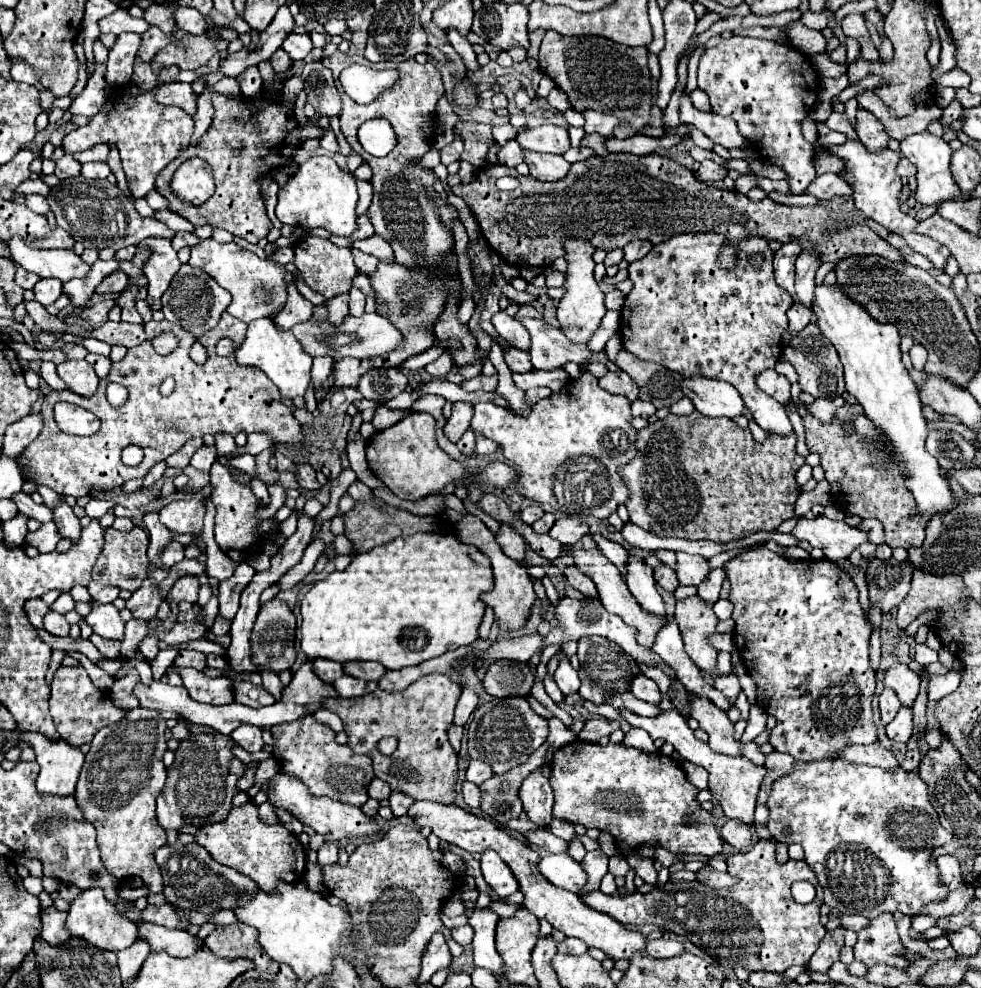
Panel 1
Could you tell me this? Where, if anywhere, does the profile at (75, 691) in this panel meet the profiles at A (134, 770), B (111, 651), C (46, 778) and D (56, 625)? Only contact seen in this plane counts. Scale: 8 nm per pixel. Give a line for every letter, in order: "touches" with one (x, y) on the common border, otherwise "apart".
A: touches (107, 726)
B: apart
C: touches (69, 742)
D: apart

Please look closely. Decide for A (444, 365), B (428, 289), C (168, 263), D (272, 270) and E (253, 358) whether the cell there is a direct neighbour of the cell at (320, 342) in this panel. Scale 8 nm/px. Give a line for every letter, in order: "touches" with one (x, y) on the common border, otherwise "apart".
A: apart
B: touches (383, 354)
C: apart
D: apart
E: touches (300, 344)

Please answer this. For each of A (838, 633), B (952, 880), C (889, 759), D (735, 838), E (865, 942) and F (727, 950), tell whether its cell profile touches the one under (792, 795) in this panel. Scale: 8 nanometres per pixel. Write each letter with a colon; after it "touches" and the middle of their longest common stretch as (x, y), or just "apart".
A: touches (817, 760)
B: touches (939, 876)
C: touches (867, 764)
D: apart
E: touches (880, 914)
F: touches (816, 878)

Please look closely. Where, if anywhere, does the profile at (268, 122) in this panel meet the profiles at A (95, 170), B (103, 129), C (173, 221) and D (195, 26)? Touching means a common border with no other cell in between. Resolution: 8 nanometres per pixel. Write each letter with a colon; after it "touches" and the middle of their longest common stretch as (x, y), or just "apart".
A: apart
B: touches (179, 154)
C: touches (182, 216)
D: apart

